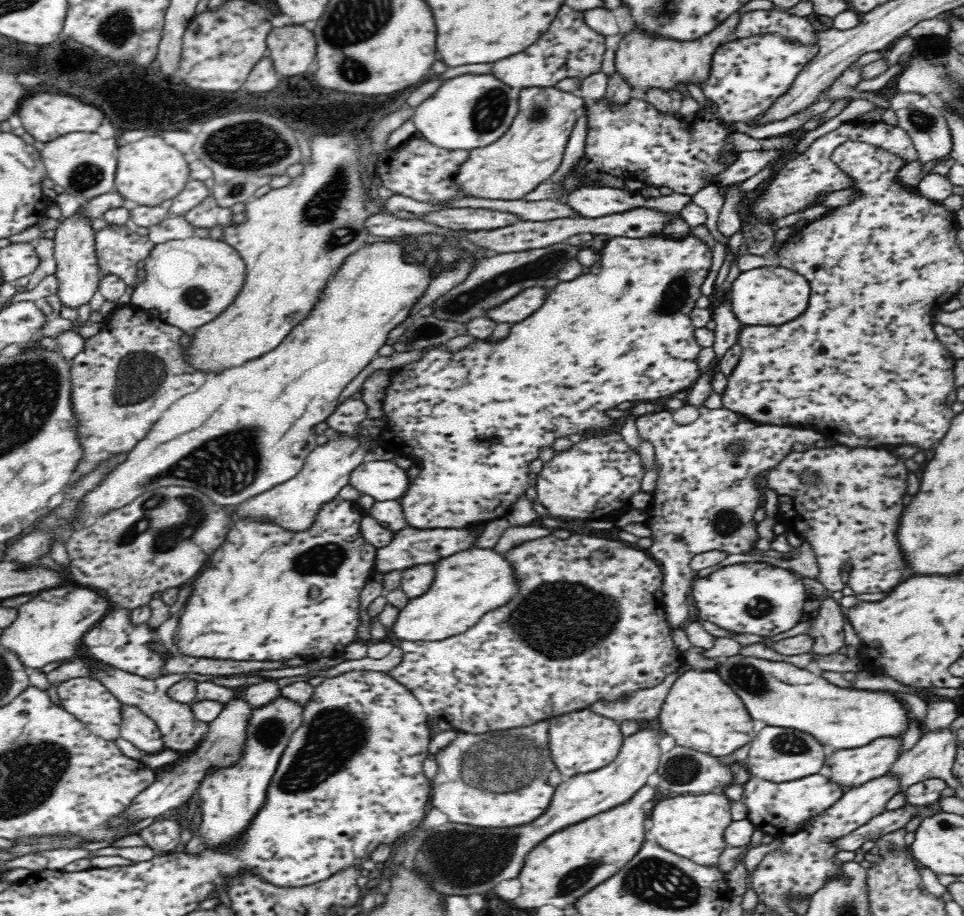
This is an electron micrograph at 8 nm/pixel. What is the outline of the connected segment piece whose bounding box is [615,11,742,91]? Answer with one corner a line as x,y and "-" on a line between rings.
738,11
730,14
714,30
696,38
696,41
676,41
675,38
656,36
634,26
620,40
615,54
616,70
632,88
661,88
667,91
675,88
678,82
694,82
700,85
700,82
704,82
710,76
710,62
715,51
734,38
735,28
741,16

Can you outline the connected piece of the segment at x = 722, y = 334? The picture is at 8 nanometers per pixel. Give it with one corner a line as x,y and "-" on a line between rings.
724,300
717,308
712,308
712,311
713,320
716,322
716,327
713,330
715,338
712,347
716,358
720,360
733,344
739,342
739,334
744,326
732,314
728,300

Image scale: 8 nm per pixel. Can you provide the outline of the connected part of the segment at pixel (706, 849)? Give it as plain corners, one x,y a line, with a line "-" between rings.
724,792
666,795
657,800
652,810
652,828
649,832
658,845
678,856
702,866
718,865
720,854
730,847
724,838
724,831
734,821
730,814
731,804

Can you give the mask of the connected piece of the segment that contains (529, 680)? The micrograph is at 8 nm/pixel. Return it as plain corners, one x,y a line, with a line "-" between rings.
550,534
536,540
523,542
522,546
515,546
506,554
506,560
516,568
515,576
517,576
520,585
519,593
506,606
487,612
472,628
460,634
454,634
450,638
444,638
444,640
414,642
400,640
395,642
397,646
402,648
404,656
402,664
390,671
389,675
412,691
429,716
446,719
454,726
456,732
484,734
484,732
492,732
492,730
530,726
538,721
572,712
572,710
589,707
590,704
594,704
598,700
616,700
618,696
628,696
636,690
658,686
668,674
678,670
686,662
684,655
676,649
674,641
672,641
671,628
666,621
662,569
647,550
628,546
622,540
615,541
594,535
576,534
570,535
570,538
566,540
560,540

